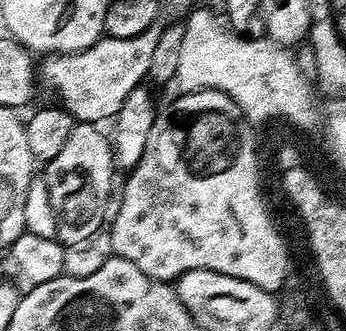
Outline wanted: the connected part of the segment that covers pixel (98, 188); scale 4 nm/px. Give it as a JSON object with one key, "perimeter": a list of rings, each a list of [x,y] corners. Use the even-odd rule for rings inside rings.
{"perimeter":[[[77,122],[73,124],[69,140],[66,141],[57,157],[45,164],[44,181],[48,193],[50,209],[54,217],[54,235],[64,246],[83,241],[89,235],[101,230],[104,225],[104,210],[110,191],[110,181],[114,178],[115,159],[111,140],[95,124]]]}

